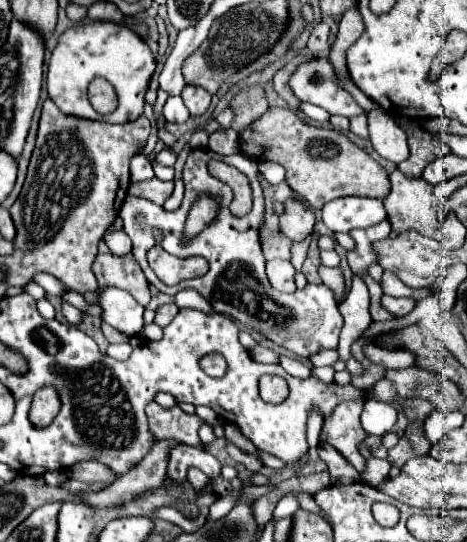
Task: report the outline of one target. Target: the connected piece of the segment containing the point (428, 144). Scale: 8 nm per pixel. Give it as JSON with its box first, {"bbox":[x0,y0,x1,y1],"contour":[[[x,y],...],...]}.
{"bbox":[398,126,450,178],"contour":[[[412,126],[412,130],[408,132],[408,146],[410,146],[410,156],[398,164],[398,170],[406,178],[420,178],[422,170],[432,160],[450,152],[448,144],[444,144],[430,132],[422,130],[420,126]]]}

